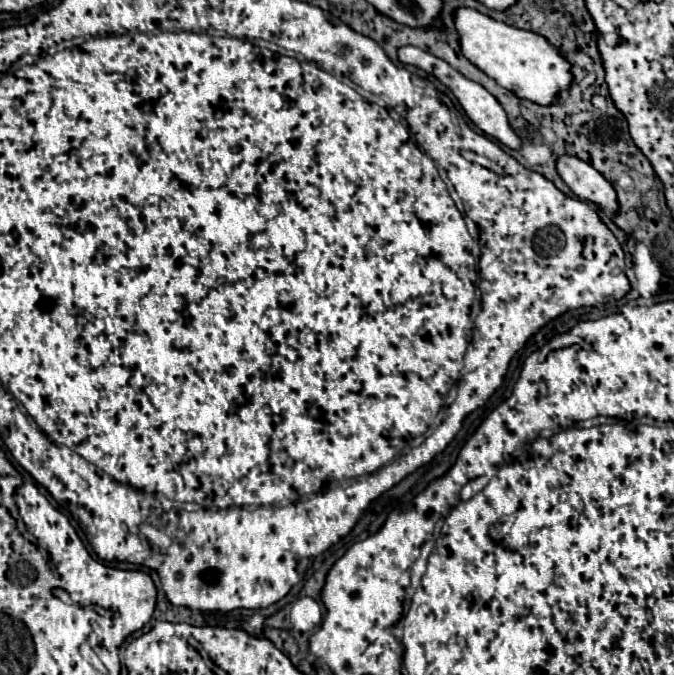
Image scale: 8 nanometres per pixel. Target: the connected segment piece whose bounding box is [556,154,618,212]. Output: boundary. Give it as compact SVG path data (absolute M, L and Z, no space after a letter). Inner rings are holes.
M562 154L556 160L556 170L578 198L590 200L606 212L618 210L614 186L588 162L582 162L580 158L574 158L570 154Z

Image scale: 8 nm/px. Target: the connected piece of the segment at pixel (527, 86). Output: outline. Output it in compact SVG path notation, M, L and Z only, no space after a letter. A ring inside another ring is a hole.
M458 8L454 12L454 26L458 30L462 54L486 76L496 80L502 88L514 92L518 98L546 106L558 96L558 90L570 86L570 64L552 44L548 44L546 38L530 30L520 30L492 20L474 8Z

